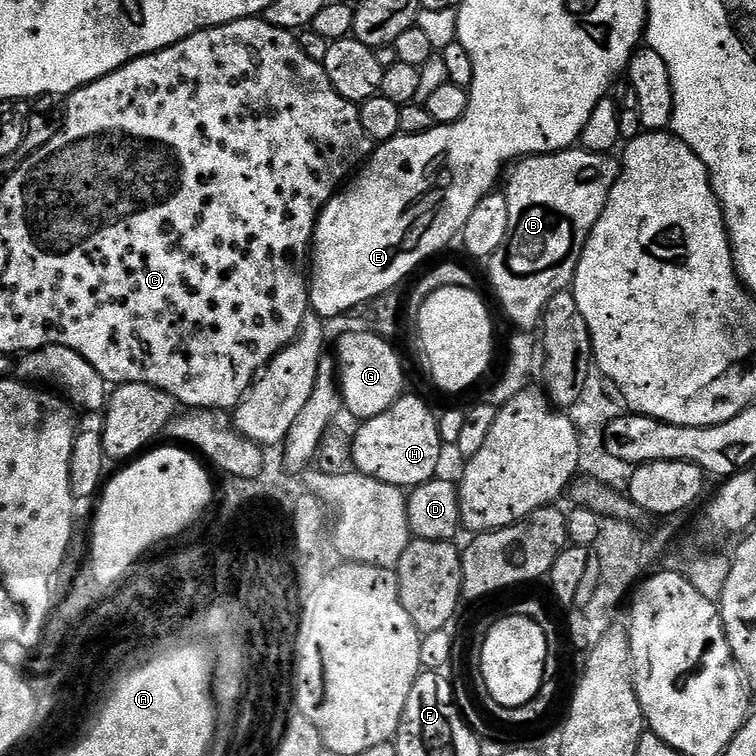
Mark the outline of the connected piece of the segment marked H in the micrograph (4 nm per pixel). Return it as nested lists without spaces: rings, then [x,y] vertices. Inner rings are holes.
[[[405,394],[382,414],[363,421],[361,428],[354,432],[352,441],[352,459],[355,471],[366,474],[370,478],[376,478],[378,482],[398,486],[405,490],[411,490],[424,484],[427,480],[437,479],[440,468],[440,422],[437,413],[432,413],[432,408],[420,396]]]

